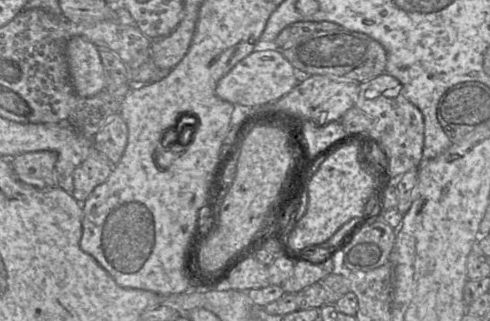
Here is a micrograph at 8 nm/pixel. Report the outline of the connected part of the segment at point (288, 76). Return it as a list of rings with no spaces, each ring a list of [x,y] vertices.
[[[280,49],[254,50],[218,81],[215,94],[234,106],[258,108],[290,92],[300,82],[300,76]]]

